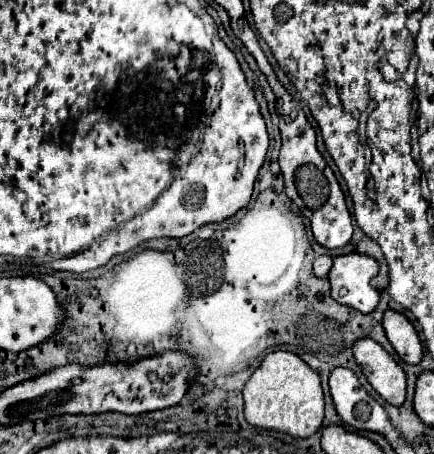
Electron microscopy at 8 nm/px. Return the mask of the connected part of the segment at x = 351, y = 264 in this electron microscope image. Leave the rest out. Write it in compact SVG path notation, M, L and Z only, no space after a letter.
M346 254L334 258L334 266L328 274L332 298L362 314L370 314L380 302L380 292L370 284L378 270L380 266L372 256Z

